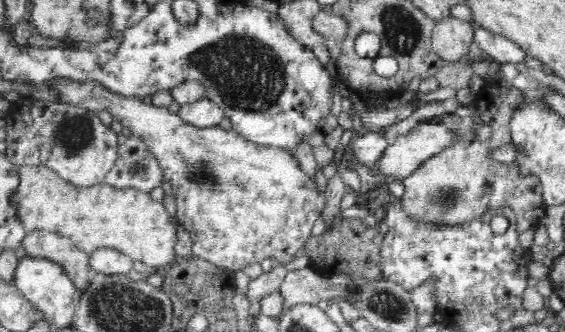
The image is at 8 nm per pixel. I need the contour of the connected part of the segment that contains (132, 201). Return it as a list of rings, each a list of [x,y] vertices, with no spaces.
[[[22,166],[20,170],[20,189],[18,189],[18,208],[25,230],[46,228],[70,239],[88,256],[98,249],[113,249],[129,255],[132,259],[142,261],[151,270],[154,267],[172,265],[180,260],[176,253],[178,245],[178,218],[170,215],[164,202],[152,199],[150,194],[140,188],[118,188],[102,183],[88,188],[81,188],[56,175],[48,167]]]

